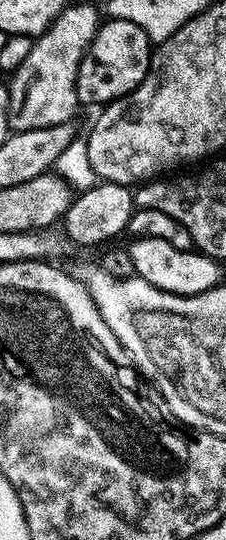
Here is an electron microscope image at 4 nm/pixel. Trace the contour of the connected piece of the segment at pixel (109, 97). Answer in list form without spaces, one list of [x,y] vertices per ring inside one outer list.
[[[106,19],[101,22],[92,39],[92,43],[86,48],[84,59],[78,64],[78,78],[76,79],[76,91],[78,100],[83,106],[105,106],[118,97],[128,95],[137,85],[146,78],[150,70],[152,60],[152,42],[144,31],[144,27],[136,27],[136,23],[124,19]]]

